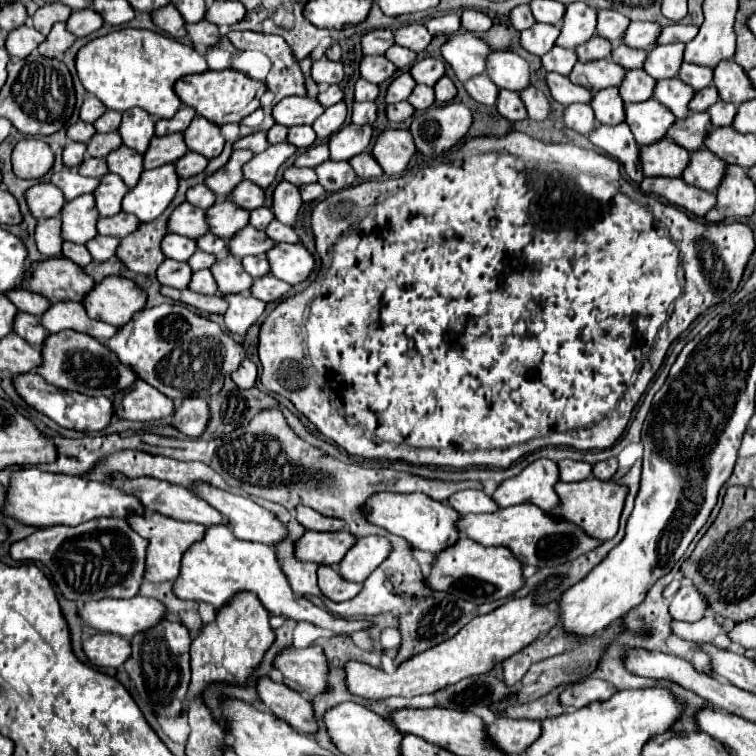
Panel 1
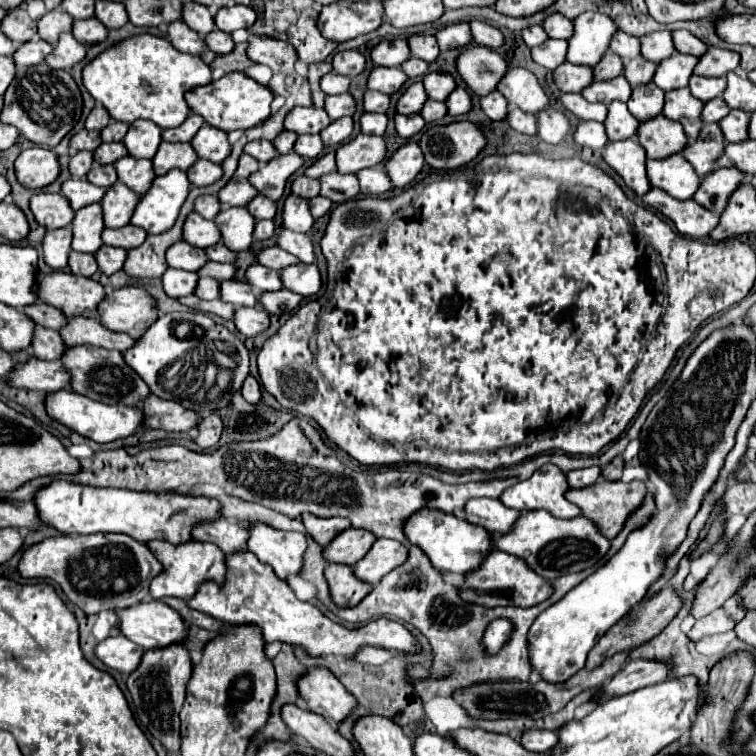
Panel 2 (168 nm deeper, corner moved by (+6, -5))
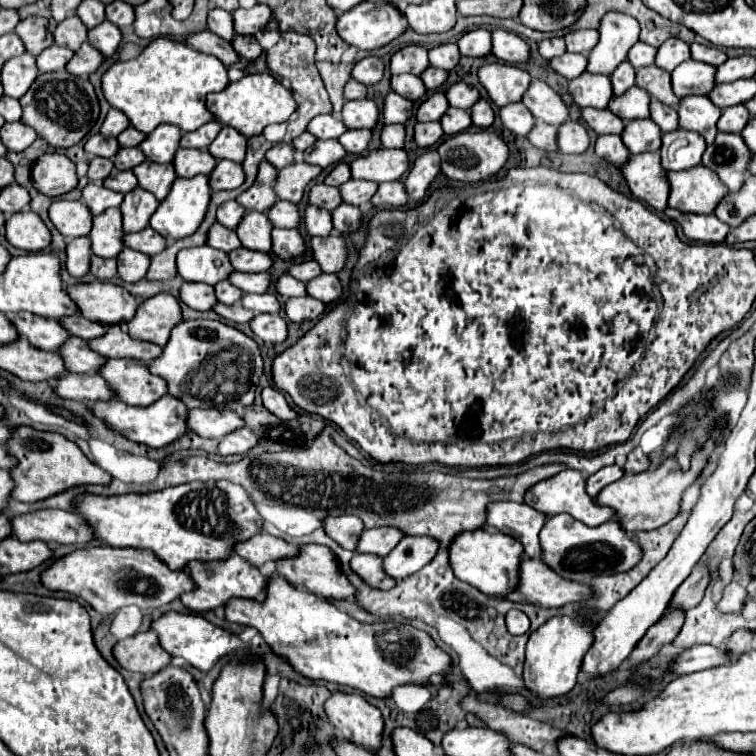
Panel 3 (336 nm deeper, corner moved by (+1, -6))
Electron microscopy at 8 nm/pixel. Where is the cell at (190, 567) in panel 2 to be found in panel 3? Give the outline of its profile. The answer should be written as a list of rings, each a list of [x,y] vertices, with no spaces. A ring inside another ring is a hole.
[[[231,555],[227,563],[191,563],[191,577],[197,583],[197,589],[191,591],[189,595],[183,595],[181,601],[187,609],[195,613],[205,613],[213,611],[217,607],[223,607],[229,599],[243,597],[243,599],[253,599],[253,601],[263,601],[267,597],[267,585],[269,577],[261,575],[257,567],[253,567],[249,561],[245,561],[239,555]]]

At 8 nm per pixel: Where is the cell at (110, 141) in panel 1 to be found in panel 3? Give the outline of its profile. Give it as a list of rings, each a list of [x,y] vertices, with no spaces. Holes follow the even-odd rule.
[[[131,147],[131,149],[121,149],[117,155],[115,155],[115,169],[117,171],[127,171],[127,169],[133,169],[137,167],[139,163],[143,163],[147,157],[143,155],[143,151],[139,151],[139,147]]]

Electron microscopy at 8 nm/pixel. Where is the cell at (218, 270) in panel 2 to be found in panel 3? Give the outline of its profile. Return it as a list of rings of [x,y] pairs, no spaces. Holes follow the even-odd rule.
[[[235,271],[229,279],[235,287],[239,287],[245,293],[267,293],[269,287],[273,285],[273,277],[269,273],[255,273],[255,275],[243,275]]]

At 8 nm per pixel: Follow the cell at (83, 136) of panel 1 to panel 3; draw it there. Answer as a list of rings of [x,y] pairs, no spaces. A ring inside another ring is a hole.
[[[93,135],[85,143],[85,151],[91,157],[115,157],[119,151],[119,143],[115,137],[103,137],[103,135]]]

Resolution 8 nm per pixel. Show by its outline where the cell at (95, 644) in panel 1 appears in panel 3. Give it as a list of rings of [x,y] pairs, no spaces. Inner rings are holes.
[[[155,631],[137,633],[119,641],[113,649],[115,659],[127,671],[139,671],[147,677],[159,673],[163,667],[171,663],[171,655],[159,647],[159,639]]]

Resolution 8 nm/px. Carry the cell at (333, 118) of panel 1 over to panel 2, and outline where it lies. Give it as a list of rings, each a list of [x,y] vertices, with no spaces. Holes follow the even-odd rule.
[[[344,116],[330,122],[330,126],[326,126],[324,130],[320,130],[320,138],[324,146],[338,146],[350,138],[350,132],[352,132],[352,118]]]

